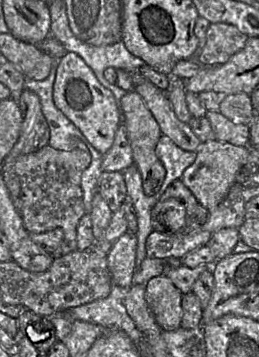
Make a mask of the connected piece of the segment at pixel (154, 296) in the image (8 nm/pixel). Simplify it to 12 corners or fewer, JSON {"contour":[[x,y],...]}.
{"contour":[[165,275],[145,299],[162,331],[182,319],[183,294]]}

